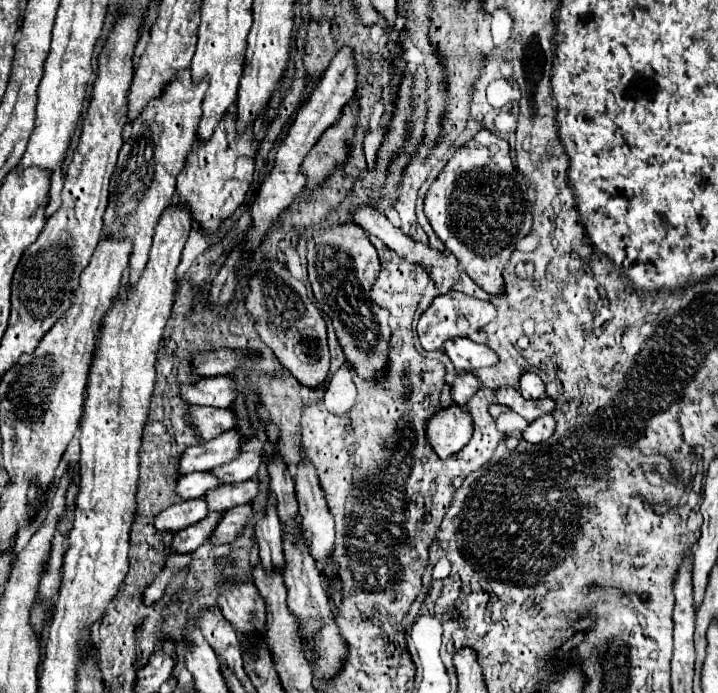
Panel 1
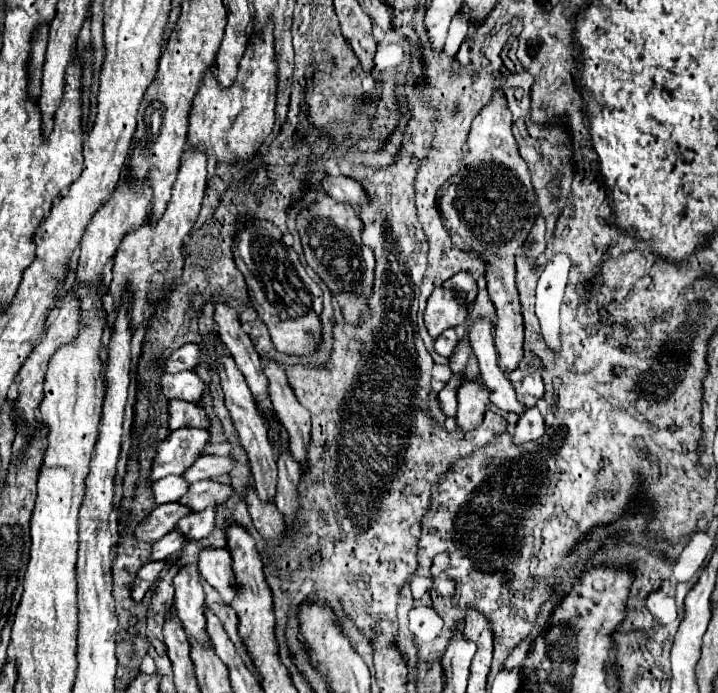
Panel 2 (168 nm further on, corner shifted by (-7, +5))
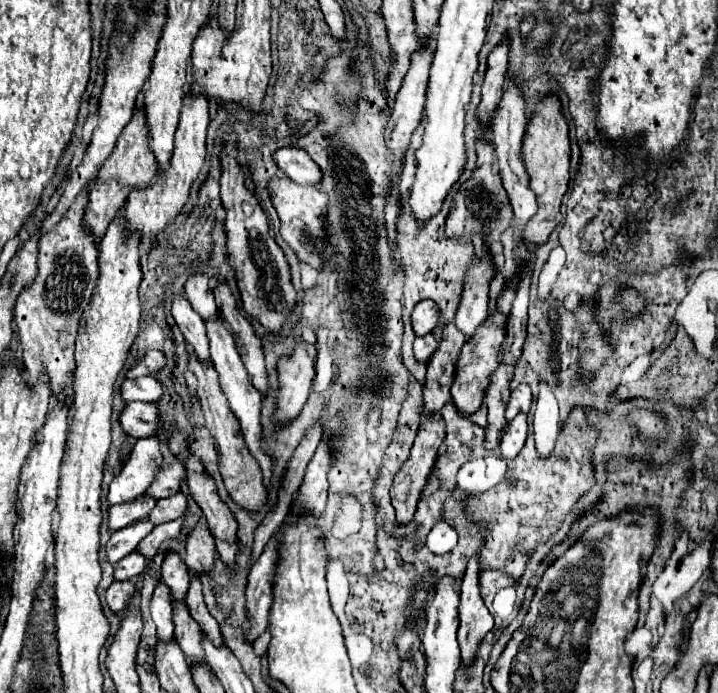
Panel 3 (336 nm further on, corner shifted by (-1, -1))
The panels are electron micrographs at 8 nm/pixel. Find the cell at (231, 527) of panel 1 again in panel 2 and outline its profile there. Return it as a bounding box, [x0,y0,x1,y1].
[177,507,215,541]

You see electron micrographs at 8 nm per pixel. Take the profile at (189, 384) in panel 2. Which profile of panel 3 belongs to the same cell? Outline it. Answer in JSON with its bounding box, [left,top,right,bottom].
[121,375,161,403]

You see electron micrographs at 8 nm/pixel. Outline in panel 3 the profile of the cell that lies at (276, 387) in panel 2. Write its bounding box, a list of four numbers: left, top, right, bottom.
[213,279,267,393]

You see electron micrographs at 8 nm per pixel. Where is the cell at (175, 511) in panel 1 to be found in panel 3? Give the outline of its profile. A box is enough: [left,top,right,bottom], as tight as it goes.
[105,519,153,563]

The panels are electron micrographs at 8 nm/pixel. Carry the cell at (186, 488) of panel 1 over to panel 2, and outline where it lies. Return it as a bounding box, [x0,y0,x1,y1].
[153,475,189,503]

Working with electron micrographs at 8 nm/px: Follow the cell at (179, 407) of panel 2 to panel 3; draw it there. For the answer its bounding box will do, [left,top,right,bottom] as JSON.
[119,403,157,437]

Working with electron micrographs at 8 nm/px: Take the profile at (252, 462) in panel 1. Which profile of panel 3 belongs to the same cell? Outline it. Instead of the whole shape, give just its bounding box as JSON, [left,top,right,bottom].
[145,461,185,499]

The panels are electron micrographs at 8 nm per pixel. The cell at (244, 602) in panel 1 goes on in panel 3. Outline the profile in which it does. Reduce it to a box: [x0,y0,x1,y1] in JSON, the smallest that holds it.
[185,525,215,575]

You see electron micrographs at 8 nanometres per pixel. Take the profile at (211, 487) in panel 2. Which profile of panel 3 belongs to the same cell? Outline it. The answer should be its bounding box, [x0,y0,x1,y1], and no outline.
[149,493,187,525]

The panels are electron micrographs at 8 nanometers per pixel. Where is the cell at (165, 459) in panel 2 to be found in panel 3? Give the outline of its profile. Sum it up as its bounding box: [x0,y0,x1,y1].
[107,437,161,507]

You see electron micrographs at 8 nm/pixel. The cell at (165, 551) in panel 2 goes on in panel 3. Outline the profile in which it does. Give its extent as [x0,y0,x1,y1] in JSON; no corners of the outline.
[113,551,145,581]

